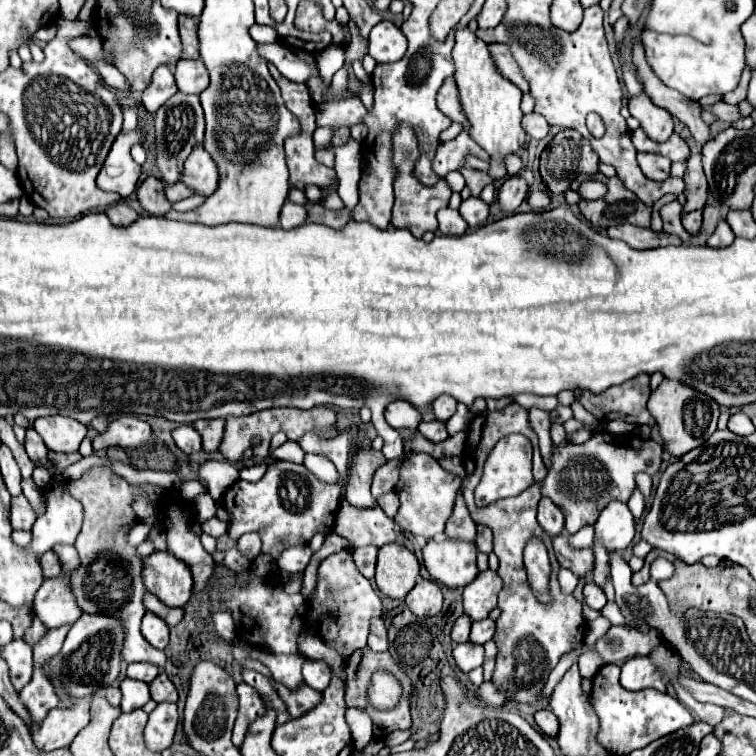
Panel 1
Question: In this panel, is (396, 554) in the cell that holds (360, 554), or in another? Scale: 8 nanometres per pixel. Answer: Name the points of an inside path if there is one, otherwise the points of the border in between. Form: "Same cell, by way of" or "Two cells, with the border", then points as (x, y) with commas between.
Two cells, with the border (375, 579), (375, 570), (379, 548)

